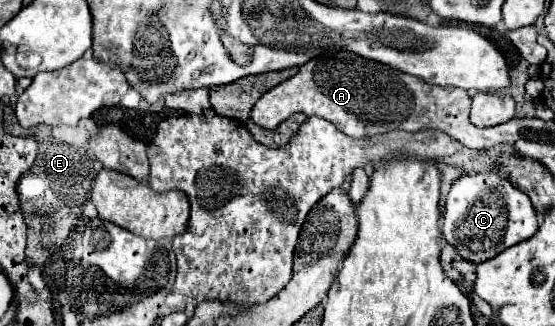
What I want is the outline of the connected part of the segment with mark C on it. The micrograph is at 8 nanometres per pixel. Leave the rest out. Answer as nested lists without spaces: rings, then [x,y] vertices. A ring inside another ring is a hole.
[[[485,173],[475,177],[461,177],[453,183],[445,199],[443,239],[457,249],[461,259],[471,263],[483,263],[497,253],[513,247],[539,229],[537,213],[523,191],[517,191],[507,179],[501,179],[497,173]]]

